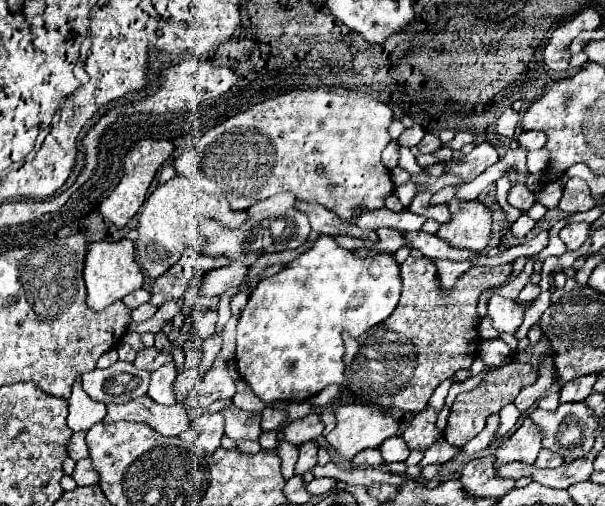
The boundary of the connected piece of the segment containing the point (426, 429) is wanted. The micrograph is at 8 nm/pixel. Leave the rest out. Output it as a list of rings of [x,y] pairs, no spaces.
[[[428,406],[420,414],[416,414],[410,422],[410,426],[404,430],[402,438],[410,446],[410,450],[426,450],[430,444],[436,442],[436,438],[442,434],[434,424],[436,424],[436,412]]]

